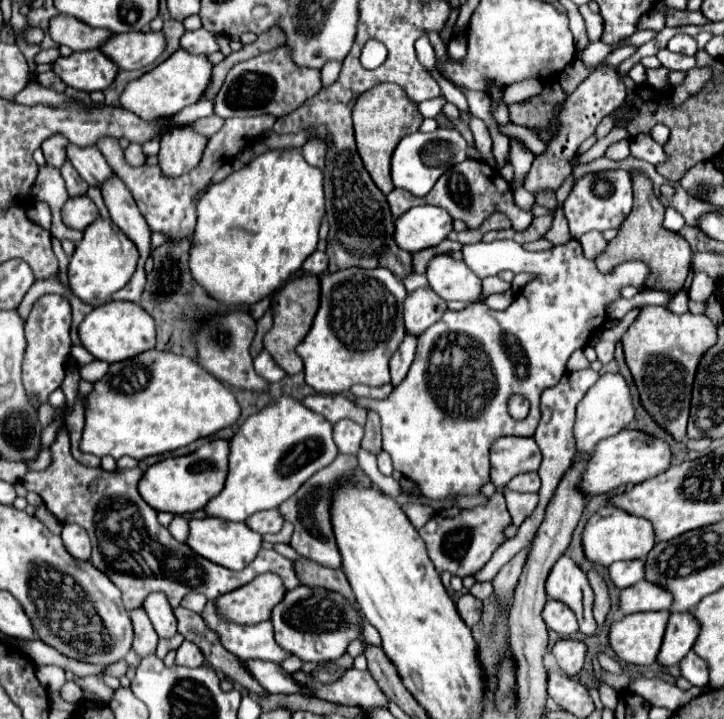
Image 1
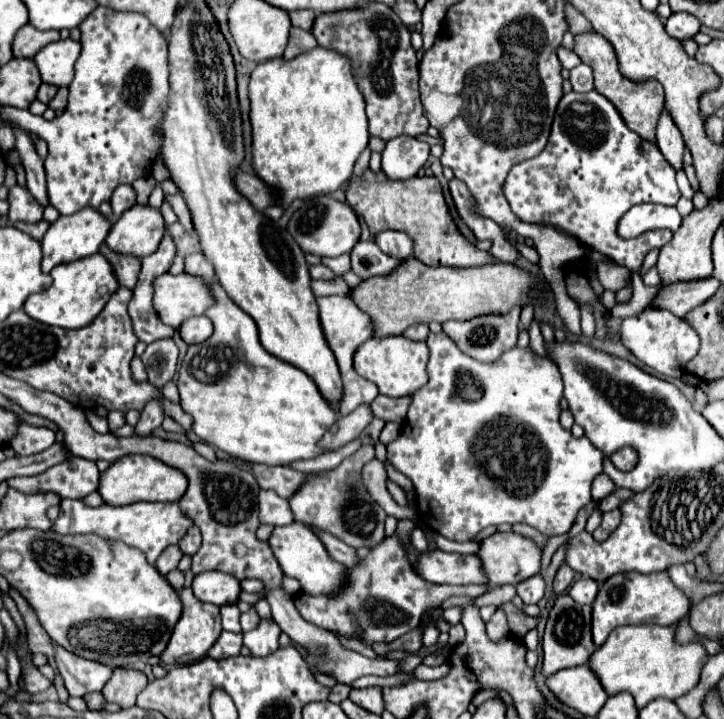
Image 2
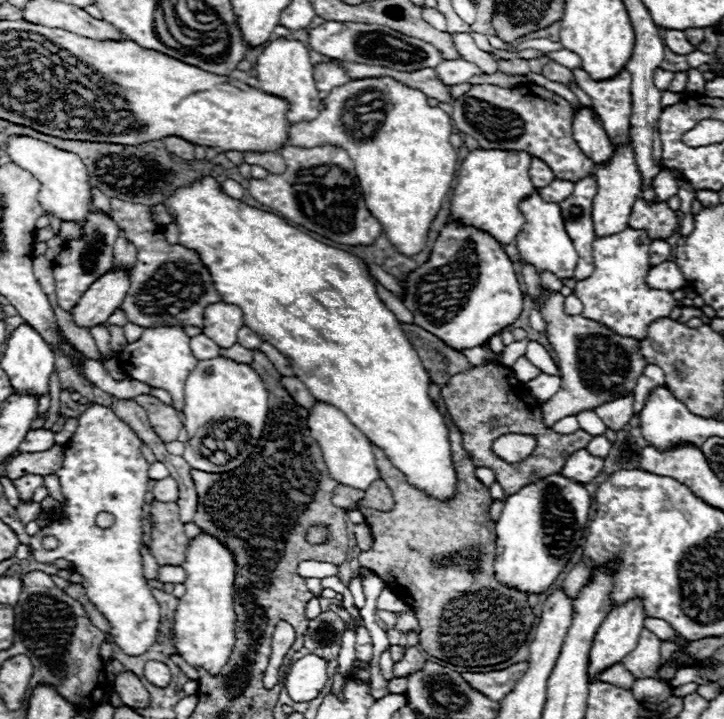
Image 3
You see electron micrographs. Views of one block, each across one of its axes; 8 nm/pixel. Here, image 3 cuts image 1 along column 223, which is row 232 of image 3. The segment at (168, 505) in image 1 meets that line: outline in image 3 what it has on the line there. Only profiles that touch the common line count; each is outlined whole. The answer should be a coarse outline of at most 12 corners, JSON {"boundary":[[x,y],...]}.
{"boundary":[[460,222],[404,286],[416,324],[480,346],[524,304],[504,246]]}

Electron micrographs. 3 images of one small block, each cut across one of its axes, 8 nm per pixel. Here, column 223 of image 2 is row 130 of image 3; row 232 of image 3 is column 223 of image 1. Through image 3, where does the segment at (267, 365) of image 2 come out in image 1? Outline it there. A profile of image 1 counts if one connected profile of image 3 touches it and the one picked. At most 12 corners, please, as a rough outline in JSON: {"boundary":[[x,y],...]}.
{"boundary":[[148,350],[86,396],[80,450],[164,454],[240,406],[196,362]]}

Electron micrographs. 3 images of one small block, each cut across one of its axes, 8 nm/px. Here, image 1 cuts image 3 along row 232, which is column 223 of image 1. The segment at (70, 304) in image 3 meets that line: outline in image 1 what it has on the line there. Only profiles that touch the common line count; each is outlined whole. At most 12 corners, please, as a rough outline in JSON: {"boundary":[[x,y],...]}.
{"boundary":[[288,48],[230,68],[214,114],[276,118],[320,92]]}

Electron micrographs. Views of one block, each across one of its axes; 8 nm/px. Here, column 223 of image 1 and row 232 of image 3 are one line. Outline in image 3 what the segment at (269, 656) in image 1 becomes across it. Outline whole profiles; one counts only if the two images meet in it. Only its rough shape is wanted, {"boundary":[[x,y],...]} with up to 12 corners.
{"boundary":[[646,232],[594,240],[582,316],[646,336],[676,302],[646,286]]}

